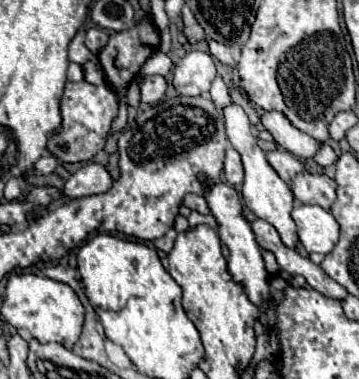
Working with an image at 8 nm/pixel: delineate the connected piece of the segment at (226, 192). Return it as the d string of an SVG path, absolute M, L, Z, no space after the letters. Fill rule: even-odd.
M215 184L209 192L207 192L207 202L209 202L209 208L211 208L211 214L217 218L217 224L219 224L219 236L221 240L227 244L229 248L229 260L227 260L227 266L229 266L229 272L233 276L233 280L237 284L241 284L241 288L245 290L247 298L251 304L255 304L257 308L263 306L267 300L269 300L269 274L265 270L265 262L263 262L263 256L261 256L261 248L259 244L255 242L255 236L253 236L253 230L249 226L249 222L241 216L241 200L239 200L239 194L233 186L227 186L227 184Z

